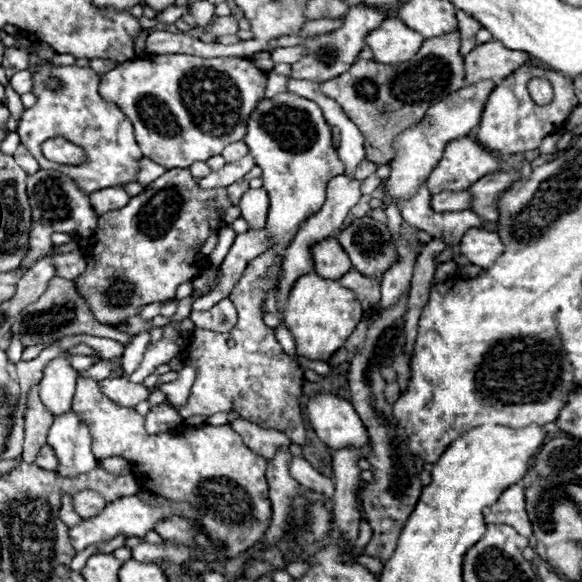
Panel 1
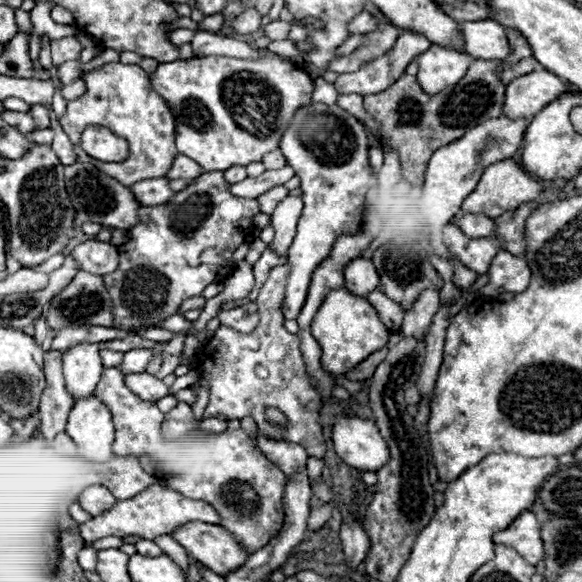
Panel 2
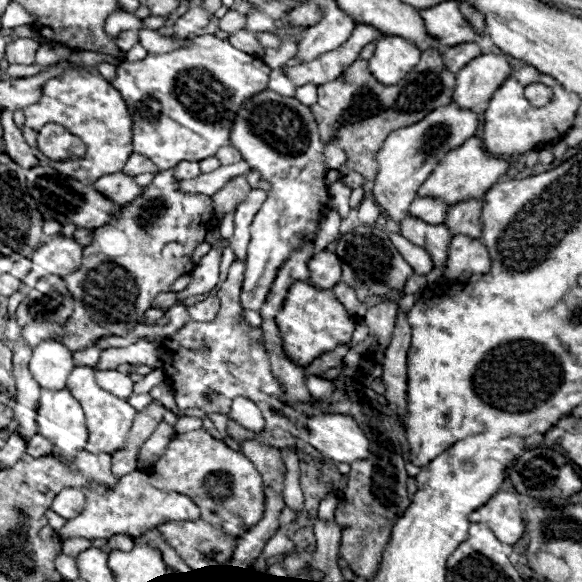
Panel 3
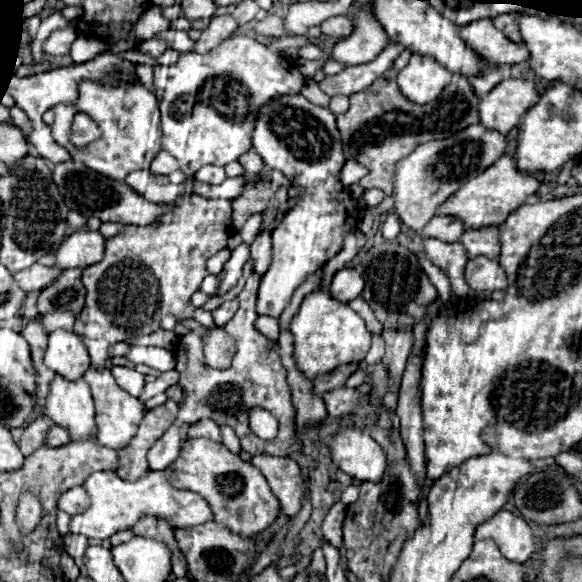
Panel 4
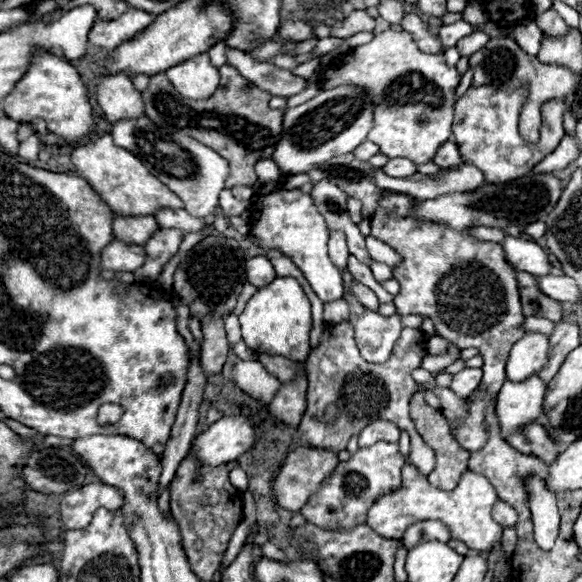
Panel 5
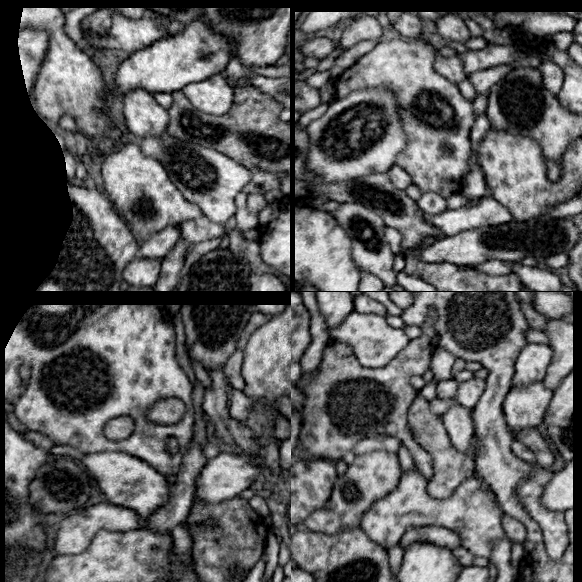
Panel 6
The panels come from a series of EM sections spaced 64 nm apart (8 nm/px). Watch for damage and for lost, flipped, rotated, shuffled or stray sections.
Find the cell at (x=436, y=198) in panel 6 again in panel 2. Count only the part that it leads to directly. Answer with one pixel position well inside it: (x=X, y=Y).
(x=237, y=174)

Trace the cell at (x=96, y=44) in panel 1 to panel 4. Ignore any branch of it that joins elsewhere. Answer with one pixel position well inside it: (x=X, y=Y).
(x=111, y=2)

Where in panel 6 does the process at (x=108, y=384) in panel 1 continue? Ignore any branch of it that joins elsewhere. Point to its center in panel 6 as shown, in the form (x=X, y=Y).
(x=469, y=392)

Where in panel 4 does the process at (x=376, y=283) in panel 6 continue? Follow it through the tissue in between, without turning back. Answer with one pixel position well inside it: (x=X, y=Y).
(x=261, y=251)

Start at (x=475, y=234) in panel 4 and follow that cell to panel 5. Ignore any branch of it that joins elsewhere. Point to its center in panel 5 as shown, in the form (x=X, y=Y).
(x=134, y=229)

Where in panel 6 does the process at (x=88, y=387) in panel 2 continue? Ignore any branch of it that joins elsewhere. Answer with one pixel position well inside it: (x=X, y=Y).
(x=532, y=362)

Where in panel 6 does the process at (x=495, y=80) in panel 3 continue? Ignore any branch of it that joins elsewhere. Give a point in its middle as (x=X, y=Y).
(x=143, y=115)

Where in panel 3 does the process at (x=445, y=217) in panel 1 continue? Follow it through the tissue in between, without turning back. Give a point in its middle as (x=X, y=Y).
(x=435, y=239)

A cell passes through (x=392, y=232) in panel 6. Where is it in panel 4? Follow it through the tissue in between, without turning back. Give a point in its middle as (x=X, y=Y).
(x=249, y=233)

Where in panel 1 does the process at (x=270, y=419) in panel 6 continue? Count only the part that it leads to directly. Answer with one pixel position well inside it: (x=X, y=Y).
(x=322, y=315)

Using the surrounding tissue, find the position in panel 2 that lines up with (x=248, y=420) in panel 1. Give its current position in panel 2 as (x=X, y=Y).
(x=266, y=427)

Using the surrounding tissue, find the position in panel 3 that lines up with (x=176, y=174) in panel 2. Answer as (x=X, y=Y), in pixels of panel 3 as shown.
(x=134, y=172)

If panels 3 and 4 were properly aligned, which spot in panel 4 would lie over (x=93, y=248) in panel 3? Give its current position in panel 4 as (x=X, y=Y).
(x=115, y=245)

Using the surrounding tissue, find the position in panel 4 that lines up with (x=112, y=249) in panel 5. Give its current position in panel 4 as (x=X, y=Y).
(x=495, y=272)

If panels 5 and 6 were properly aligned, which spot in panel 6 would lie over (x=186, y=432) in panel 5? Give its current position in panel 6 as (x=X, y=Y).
(x=199, y=461)

